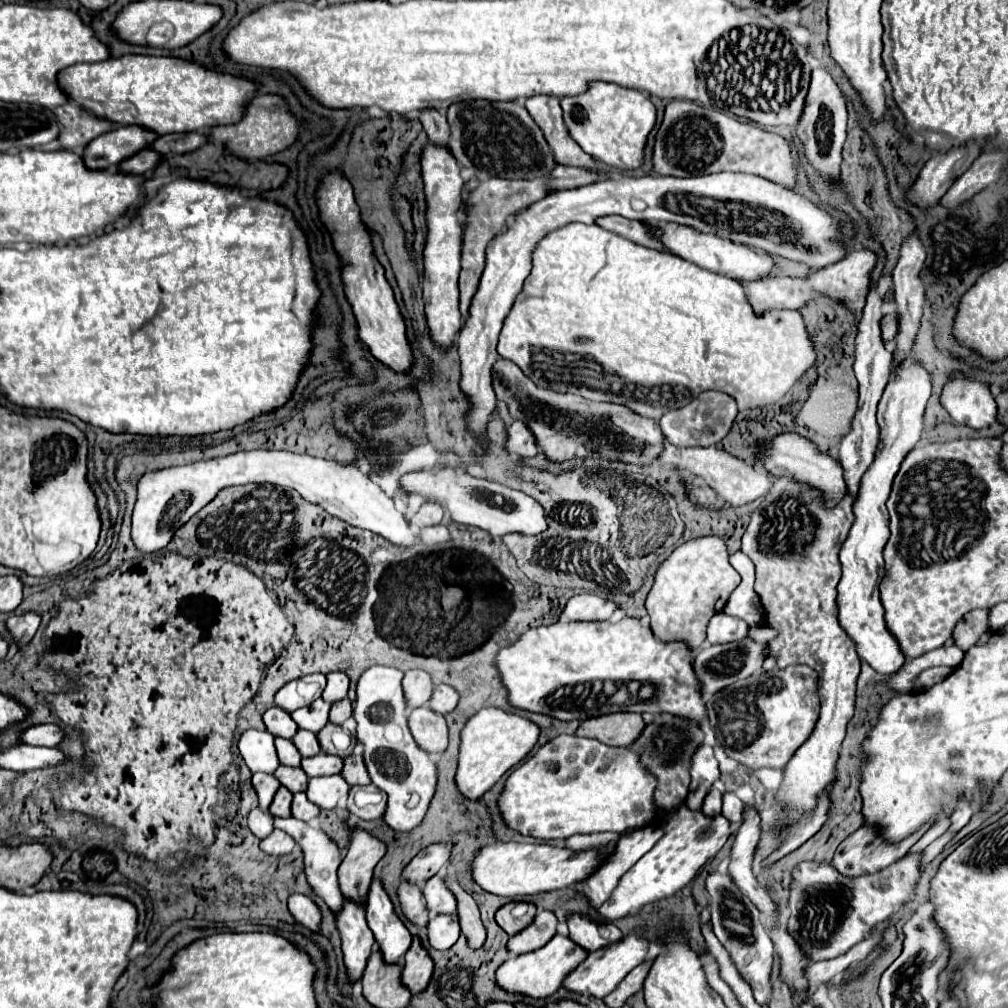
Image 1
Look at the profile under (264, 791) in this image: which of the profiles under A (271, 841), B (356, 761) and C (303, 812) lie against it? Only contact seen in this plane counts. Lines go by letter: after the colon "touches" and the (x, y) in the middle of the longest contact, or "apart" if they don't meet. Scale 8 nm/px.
A: apart
B: apart
C: apart

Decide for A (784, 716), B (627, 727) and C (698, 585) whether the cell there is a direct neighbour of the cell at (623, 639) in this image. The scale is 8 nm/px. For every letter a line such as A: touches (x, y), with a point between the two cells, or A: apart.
A: touches (706, 711)
B: touches (611, 713)
C: touches (672, 639)

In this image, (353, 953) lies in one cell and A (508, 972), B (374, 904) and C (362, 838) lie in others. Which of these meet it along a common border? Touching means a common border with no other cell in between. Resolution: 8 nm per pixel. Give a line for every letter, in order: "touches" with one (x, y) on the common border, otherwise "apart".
A: apart
B: touches (367, 924)
C: touches (354, 901)

